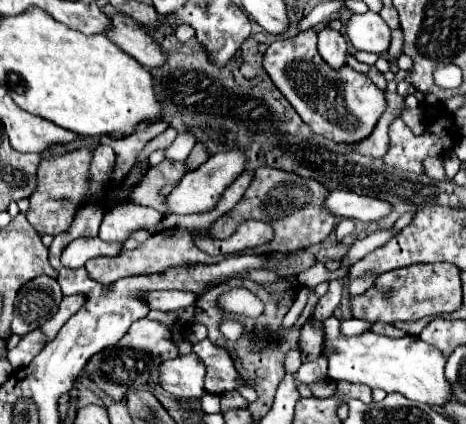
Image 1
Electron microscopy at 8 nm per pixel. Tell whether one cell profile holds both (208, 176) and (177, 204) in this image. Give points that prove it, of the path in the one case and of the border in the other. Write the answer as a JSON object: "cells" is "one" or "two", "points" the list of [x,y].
{"cells":"one","points":[[196,195]]}

